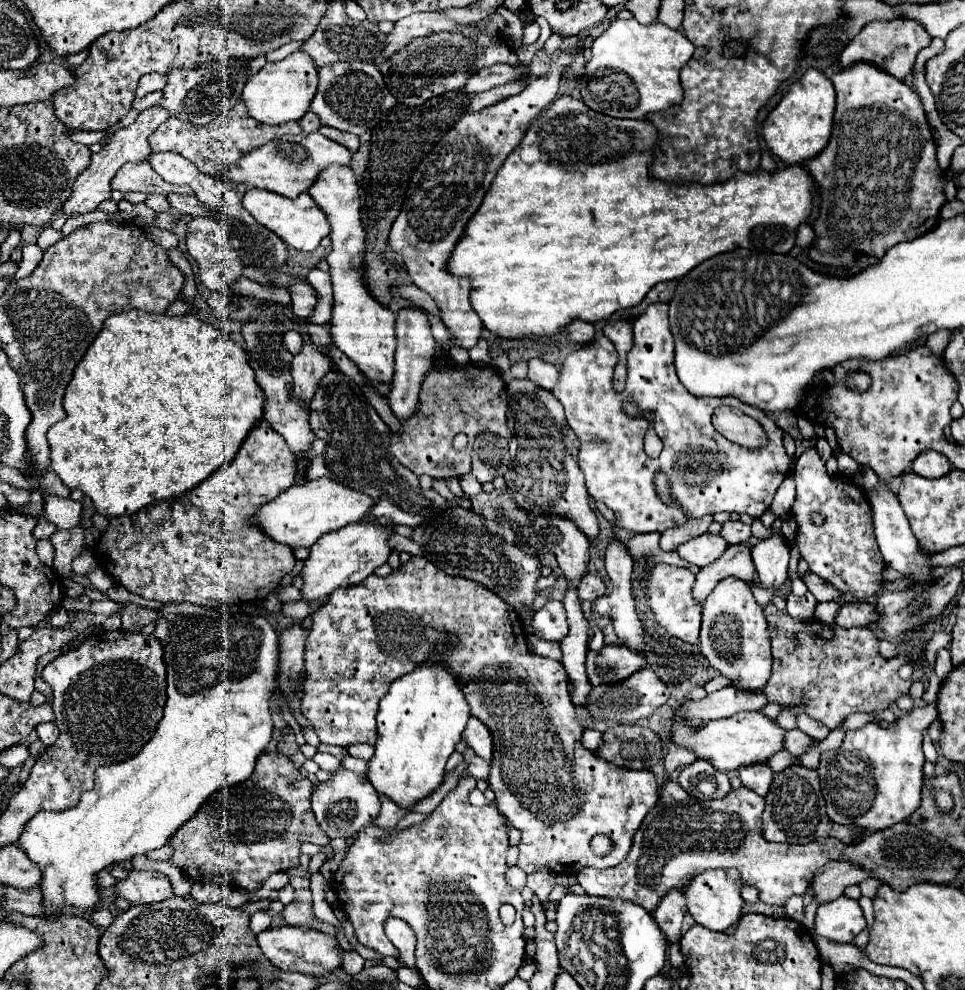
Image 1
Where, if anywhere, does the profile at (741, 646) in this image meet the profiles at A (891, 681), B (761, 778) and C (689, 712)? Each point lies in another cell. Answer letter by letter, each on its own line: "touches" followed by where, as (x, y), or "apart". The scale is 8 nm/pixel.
A: touches (770, 648)
B: apart
C: touches (744, 690)

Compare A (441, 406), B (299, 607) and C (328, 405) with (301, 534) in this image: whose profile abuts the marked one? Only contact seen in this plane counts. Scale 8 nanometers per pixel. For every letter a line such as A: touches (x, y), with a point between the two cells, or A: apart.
A: apart
B: apart
C: touches (346, 487)

